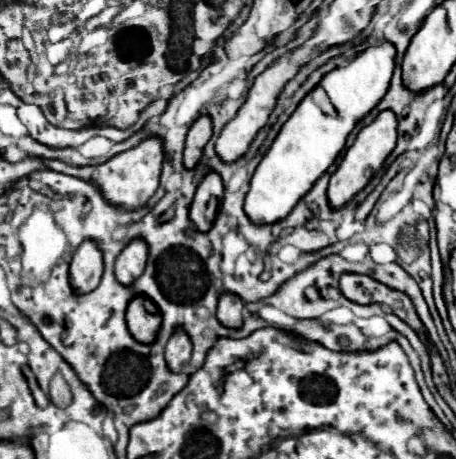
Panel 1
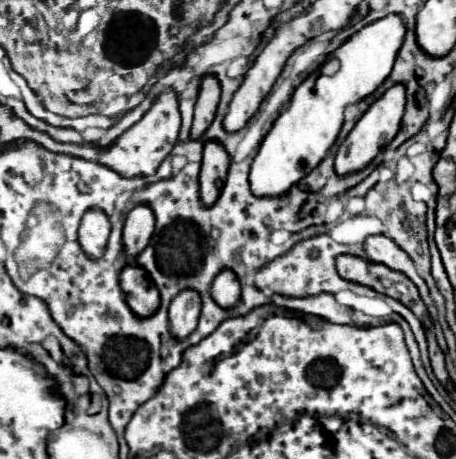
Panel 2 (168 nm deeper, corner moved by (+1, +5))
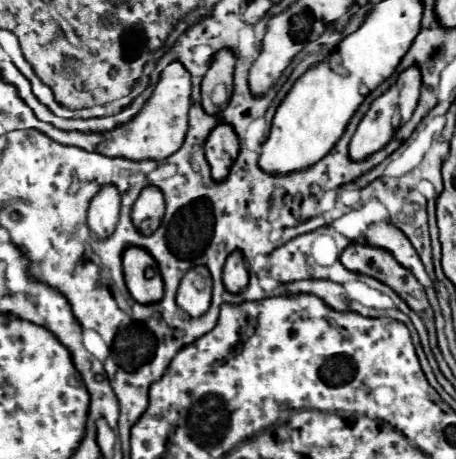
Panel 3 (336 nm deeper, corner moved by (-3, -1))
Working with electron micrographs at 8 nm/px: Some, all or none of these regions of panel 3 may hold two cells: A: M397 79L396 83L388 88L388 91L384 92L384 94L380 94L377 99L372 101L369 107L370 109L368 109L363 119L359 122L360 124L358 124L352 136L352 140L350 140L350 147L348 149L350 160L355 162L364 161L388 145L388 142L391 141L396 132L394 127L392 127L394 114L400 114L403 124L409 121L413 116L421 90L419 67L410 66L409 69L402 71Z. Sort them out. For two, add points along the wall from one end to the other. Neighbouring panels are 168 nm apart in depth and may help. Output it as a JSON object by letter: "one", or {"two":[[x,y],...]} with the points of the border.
{"A":"one"}

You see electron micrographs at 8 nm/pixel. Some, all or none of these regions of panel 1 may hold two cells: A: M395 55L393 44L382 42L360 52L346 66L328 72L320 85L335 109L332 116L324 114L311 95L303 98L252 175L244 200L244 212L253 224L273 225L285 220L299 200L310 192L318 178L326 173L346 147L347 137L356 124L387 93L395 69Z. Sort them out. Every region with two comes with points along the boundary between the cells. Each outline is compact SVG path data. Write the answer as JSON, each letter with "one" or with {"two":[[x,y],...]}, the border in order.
{"A":"one"}

